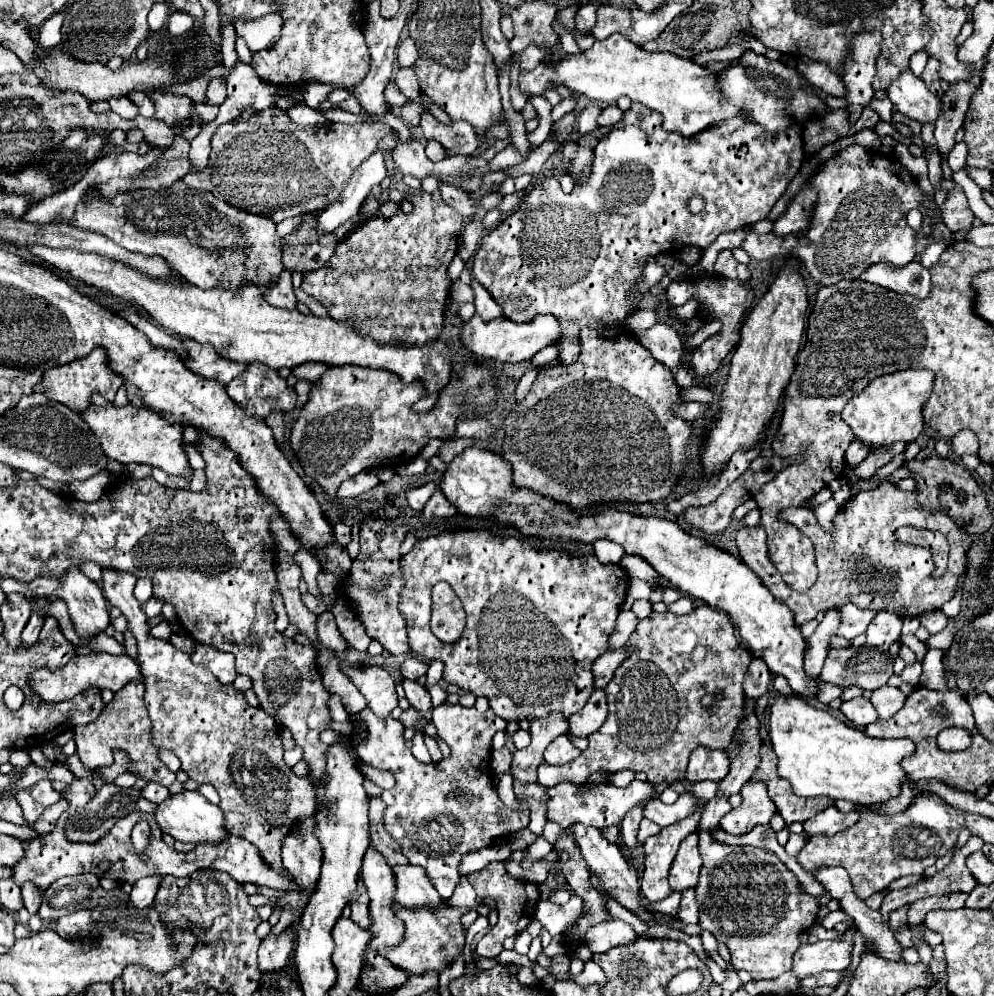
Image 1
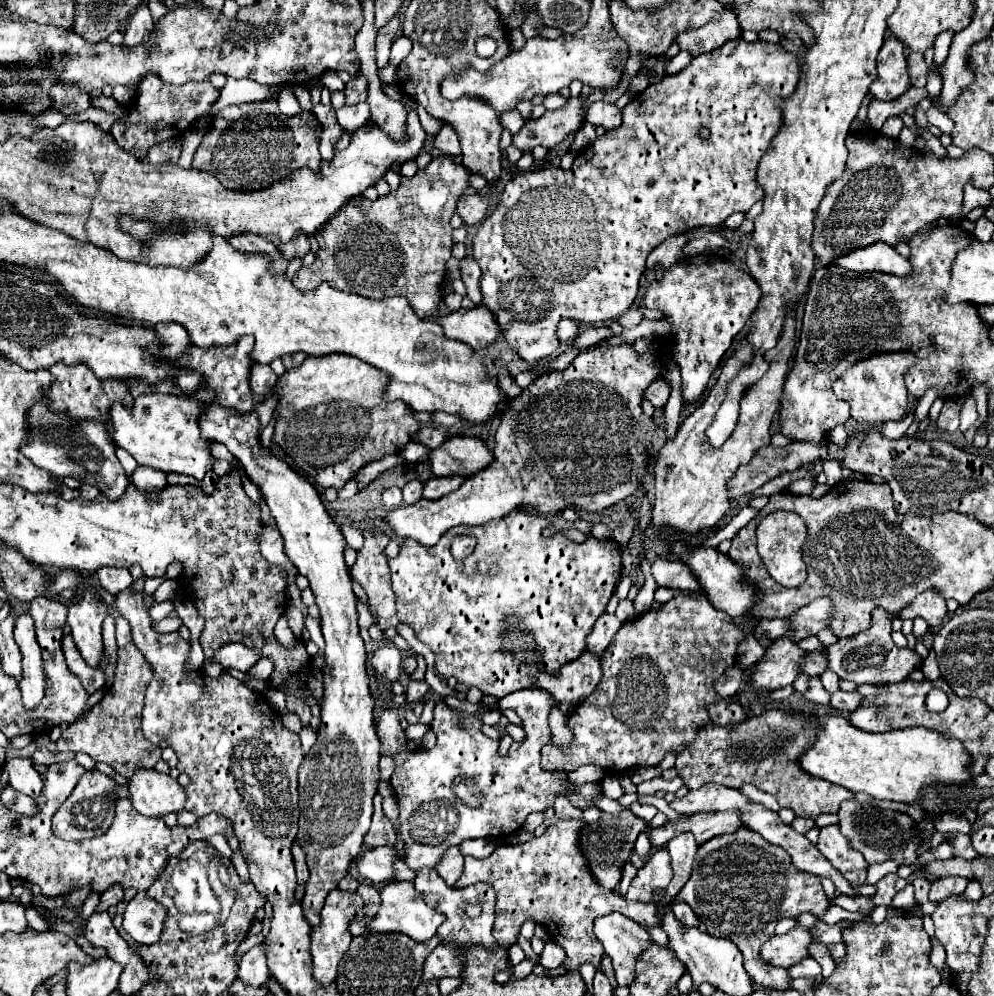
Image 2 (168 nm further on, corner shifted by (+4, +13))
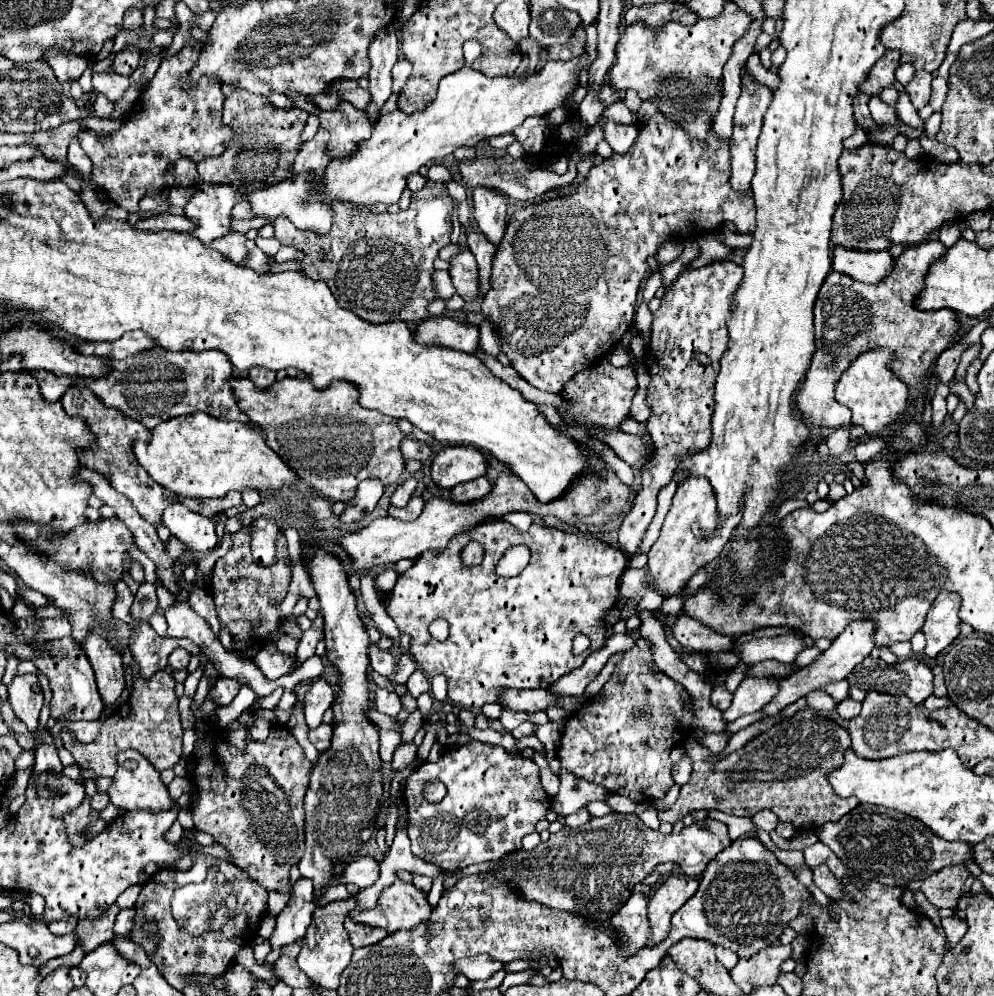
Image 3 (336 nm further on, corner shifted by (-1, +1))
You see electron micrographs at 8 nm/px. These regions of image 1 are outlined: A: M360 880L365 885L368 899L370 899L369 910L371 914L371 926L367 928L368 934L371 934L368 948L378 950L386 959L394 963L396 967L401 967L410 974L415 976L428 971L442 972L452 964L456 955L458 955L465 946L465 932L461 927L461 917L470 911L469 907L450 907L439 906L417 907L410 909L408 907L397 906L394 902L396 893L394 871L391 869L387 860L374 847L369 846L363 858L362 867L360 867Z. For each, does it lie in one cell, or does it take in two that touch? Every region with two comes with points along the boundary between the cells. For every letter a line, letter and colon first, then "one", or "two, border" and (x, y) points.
A: two, border (396, 907), (395, 915), (404, 925), (402, 940), (397, 945), (385, 945), (379, 951)

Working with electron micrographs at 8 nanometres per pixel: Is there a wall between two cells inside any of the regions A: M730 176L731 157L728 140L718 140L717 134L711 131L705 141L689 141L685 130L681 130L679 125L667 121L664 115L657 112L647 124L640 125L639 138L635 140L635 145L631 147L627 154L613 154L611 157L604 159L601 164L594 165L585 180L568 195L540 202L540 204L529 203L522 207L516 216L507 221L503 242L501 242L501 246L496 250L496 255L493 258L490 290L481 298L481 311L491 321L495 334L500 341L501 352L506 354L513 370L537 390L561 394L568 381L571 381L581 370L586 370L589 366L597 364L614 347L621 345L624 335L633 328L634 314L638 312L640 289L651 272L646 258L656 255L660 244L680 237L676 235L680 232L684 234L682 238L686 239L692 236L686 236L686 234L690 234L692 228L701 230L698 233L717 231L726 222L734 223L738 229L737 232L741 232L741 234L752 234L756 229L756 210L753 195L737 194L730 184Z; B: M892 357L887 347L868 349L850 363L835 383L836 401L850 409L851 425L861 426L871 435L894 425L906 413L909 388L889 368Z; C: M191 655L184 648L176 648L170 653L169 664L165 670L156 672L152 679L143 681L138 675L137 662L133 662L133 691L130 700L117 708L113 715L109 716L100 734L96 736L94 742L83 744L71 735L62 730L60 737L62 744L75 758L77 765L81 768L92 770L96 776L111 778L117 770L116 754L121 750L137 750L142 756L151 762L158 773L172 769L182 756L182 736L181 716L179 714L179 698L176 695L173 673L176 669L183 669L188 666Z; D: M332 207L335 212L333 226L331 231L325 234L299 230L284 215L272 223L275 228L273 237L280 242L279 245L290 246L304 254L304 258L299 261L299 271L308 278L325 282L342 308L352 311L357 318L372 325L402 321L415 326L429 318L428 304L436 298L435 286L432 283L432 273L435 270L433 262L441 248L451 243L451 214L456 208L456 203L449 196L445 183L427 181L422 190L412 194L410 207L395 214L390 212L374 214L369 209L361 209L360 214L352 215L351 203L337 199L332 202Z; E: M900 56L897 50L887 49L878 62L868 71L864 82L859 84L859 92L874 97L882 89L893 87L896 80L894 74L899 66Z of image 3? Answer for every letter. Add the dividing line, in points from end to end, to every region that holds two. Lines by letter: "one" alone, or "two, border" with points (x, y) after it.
A: one
B: one
C: one
D: one
E: one

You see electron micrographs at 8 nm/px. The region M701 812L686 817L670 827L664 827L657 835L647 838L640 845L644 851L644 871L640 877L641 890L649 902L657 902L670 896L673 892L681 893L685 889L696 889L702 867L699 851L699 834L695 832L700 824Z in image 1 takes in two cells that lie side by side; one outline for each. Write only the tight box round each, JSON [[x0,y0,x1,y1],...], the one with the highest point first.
[[640,812,701,902],[668,834,702,892]]

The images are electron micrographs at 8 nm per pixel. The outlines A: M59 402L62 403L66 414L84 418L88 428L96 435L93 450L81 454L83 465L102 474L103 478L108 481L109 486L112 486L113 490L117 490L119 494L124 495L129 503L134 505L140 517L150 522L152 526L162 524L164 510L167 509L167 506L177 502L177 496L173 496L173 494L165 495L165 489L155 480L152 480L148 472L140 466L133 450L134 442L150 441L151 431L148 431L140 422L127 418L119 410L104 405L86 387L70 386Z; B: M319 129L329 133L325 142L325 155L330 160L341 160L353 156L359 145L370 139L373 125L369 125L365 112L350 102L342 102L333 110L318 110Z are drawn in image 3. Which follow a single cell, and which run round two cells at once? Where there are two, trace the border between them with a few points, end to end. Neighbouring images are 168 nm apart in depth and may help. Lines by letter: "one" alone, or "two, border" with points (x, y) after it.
A: one
B: one

